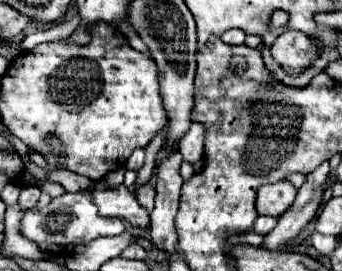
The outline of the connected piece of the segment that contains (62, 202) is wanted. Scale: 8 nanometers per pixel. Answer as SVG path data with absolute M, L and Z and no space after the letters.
M83 191L55 197L43 209L29 209L25 211L21 221L21 233L27 239L35 241L41 247L41 251L53 253L53 255L69 255L81 243L89 243L97 237L119 235L121 231L125 231L125 223L117 217L101 217L97 207L91 203L89 195Z

